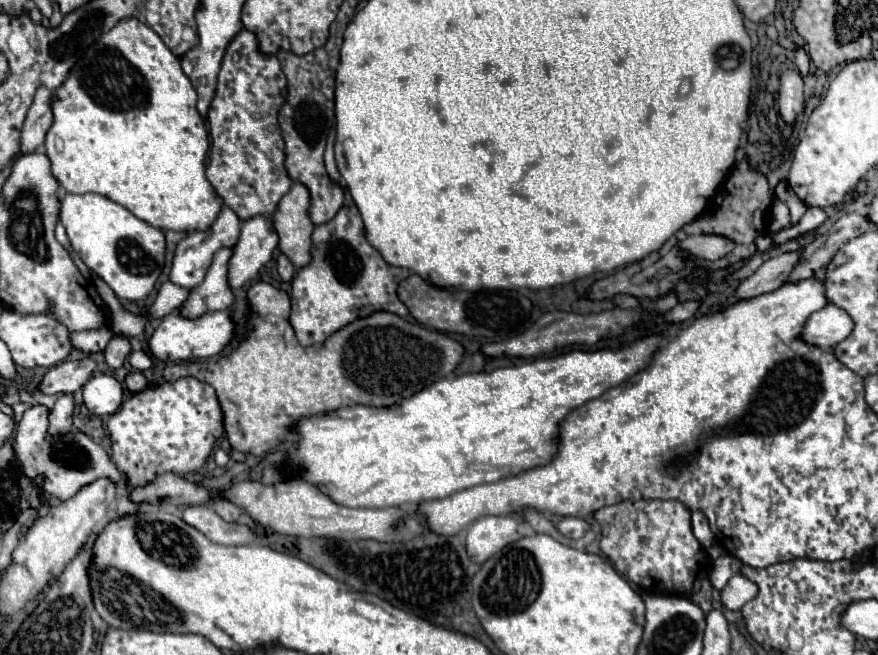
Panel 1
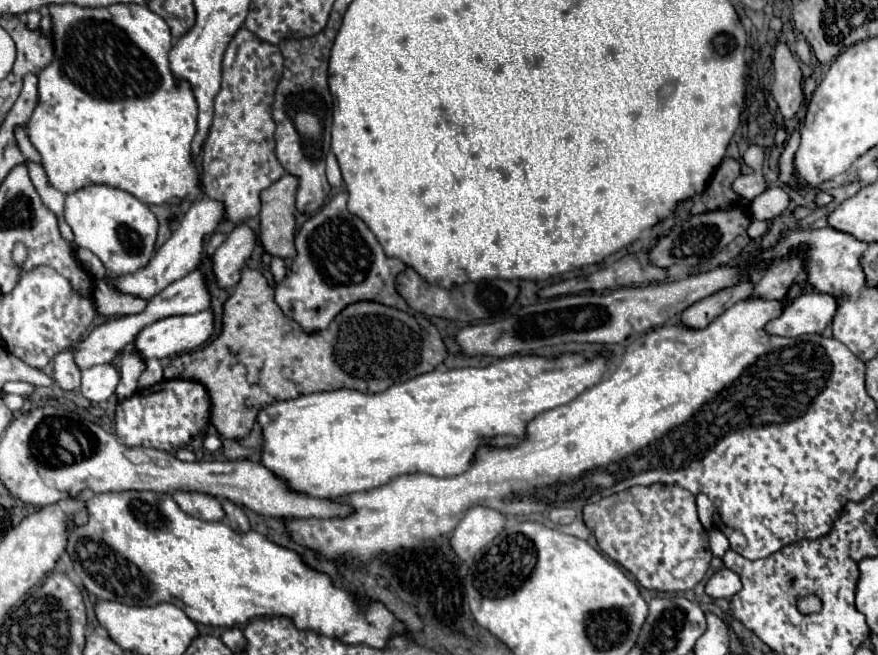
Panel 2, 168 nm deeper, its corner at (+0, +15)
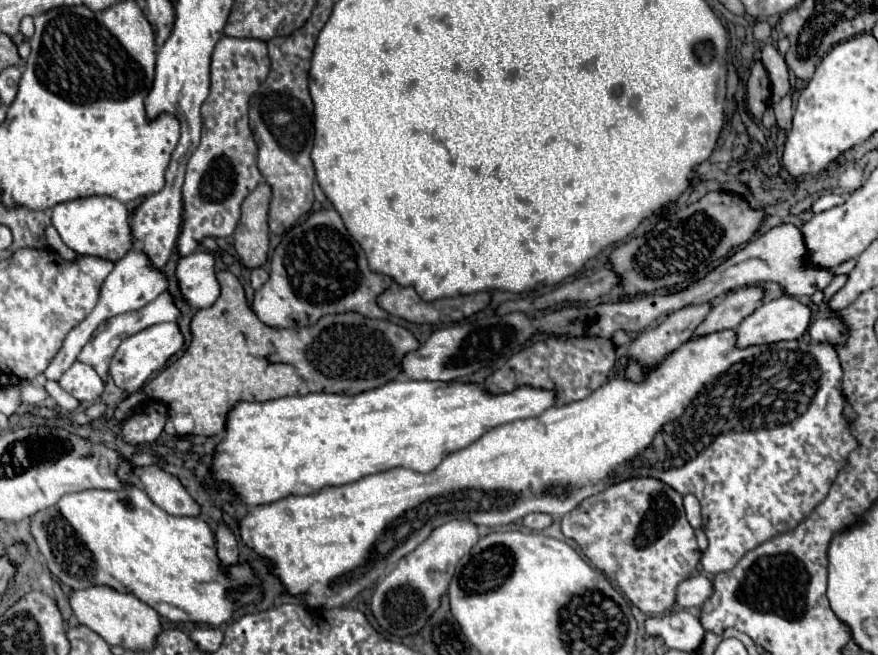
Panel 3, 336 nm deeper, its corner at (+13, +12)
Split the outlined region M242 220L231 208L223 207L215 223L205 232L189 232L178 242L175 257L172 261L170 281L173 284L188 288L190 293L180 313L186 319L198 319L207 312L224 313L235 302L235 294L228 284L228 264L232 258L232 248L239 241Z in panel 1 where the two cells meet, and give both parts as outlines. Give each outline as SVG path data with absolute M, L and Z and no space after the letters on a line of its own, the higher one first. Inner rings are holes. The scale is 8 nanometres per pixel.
M223 207L215 223L205 232L186 233L185 238L178 242L174 252L175 257L172 261L170 281L183 288L188 288L189 291L192 288L196 288L196 285L204 280L215 253L220 248L228 247L232 249L235 247L236 241L239 241L241 225L242 220L239 219L235 211L231 211L231 208Z
M220 248L212 257L204 280L192 288L180 305L180 313L186 319L198 319L207 312L224 313L235 302L235 294L228 284L228 264L232 258L232 249Z

